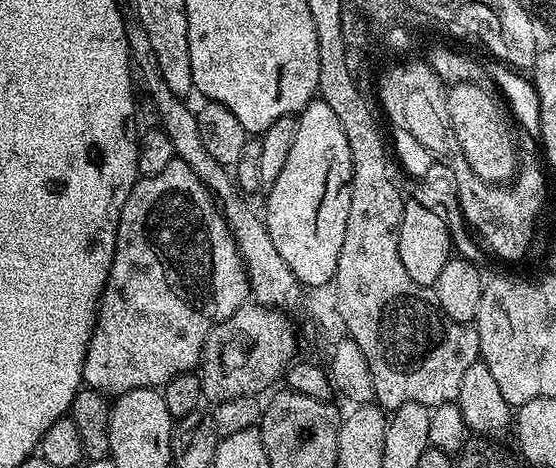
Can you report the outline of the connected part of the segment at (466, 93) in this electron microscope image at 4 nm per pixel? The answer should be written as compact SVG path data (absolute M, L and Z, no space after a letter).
M452 83L446 88L449 121L461 145L467 168L487 183L506 184L516 176L519 163L517 139L512 128L503 124L500 110L495 112L491 100L474 83Z

